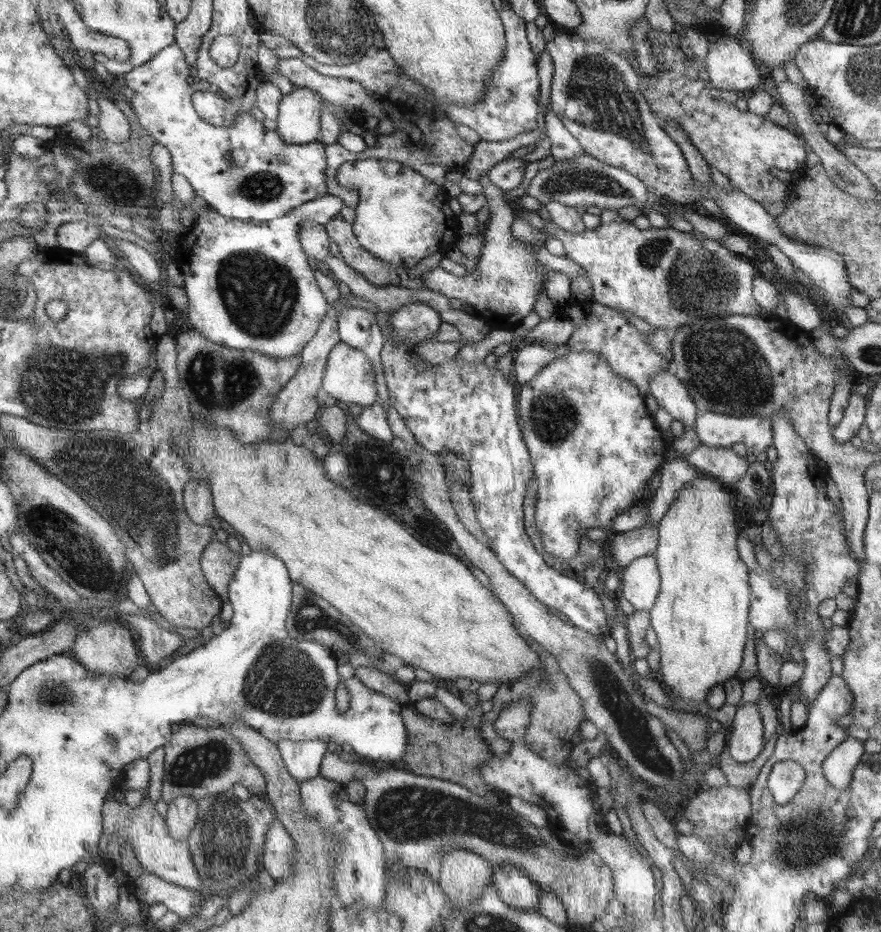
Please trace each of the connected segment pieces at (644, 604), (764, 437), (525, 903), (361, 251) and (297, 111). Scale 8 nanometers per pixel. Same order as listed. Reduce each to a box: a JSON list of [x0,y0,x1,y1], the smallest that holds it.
[[619,552,661,611],[694,409,773,455],[492,864,541,910],[325,214,410,287],[276,86,322,144]]

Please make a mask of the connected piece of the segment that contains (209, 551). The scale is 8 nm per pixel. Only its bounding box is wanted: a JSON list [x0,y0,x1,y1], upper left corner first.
[201,540,242,600]

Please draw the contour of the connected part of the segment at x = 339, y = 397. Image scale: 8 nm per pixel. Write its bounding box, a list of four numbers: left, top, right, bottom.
[321,342,379,407]

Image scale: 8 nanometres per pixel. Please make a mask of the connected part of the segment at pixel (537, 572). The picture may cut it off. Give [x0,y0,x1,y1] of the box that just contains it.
[381,302,610,640]

